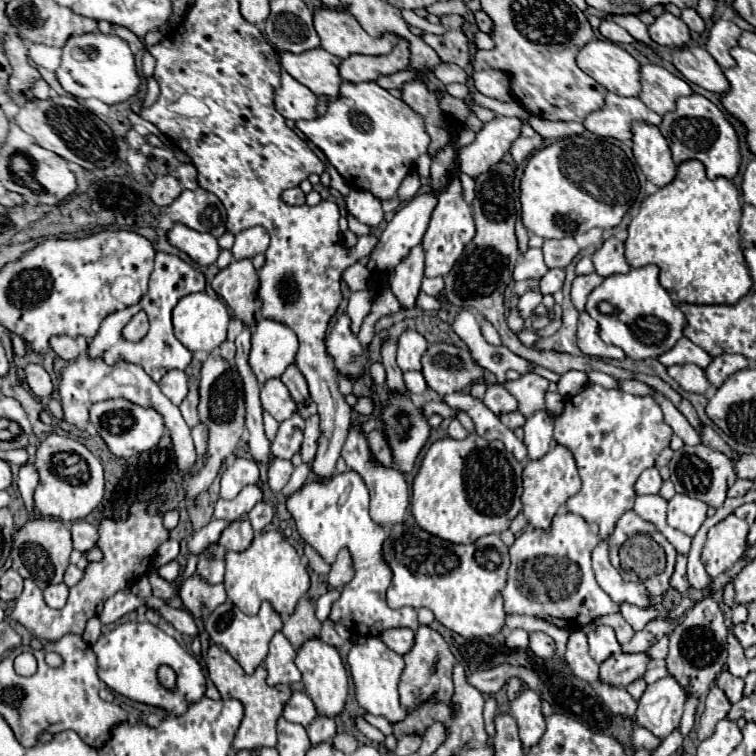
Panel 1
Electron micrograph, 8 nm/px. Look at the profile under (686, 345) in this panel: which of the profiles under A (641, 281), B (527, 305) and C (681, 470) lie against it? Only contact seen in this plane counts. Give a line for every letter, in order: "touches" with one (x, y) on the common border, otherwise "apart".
A: touches (670, 348)
B: apart
C: apart

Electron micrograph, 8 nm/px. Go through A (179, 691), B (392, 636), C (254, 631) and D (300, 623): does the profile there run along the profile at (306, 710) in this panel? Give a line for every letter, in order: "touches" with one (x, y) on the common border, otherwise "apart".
A: apart
B: apart
C: apart
D: apart

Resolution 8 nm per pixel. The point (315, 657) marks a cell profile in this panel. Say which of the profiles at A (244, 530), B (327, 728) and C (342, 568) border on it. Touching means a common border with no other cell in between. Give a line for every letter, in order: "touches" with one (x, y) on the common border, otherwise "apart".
A: apart
B: touches (326, 714)
C: apart

